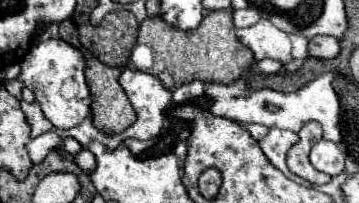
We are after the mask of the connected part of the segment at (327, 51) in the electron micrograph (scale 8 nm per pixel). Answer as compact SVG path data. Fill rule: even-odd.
M314 36L308 42L308 54L314 58L334 58L338 50L340 50L338 40L332 36Z

